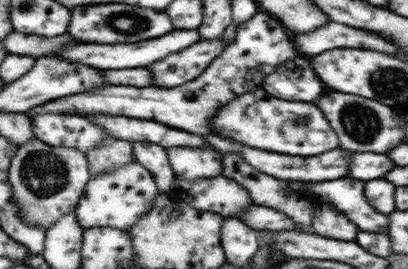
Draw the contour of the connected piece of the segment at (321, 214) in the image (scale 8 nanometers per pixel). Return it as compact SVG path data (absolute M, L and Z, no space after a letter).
M321 204L313 218L313 232L321 234L325 238L338 241L355 241L358 233L357 226L349 222L341 212L333 210L331 204Z

